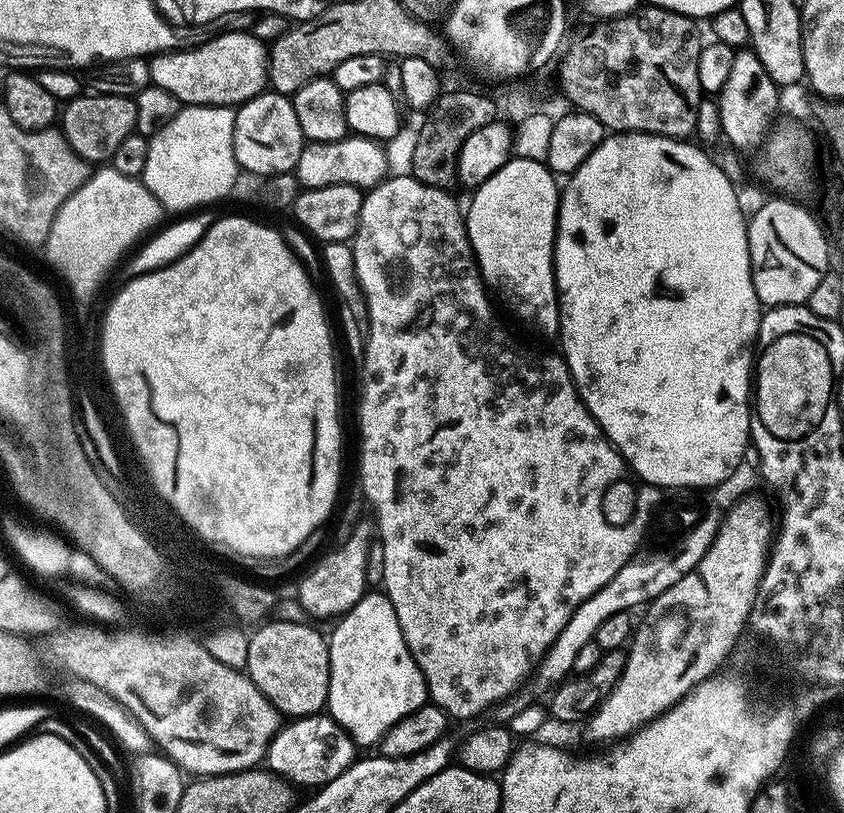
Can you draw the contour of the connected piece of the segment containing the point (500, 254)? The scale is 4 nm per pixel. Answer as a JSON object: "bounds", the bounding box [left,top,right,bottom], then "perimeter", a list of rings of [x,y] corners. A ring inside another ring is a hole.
{"bounds":[466,156,561,337],"perimeter":[[[516,156],[502,165],[486,182],[479,184],[471,193],[472,201],[466,204],[468,241],[476,255],[476,267],[489,289],[501,292],[508,304],[524,320],[532,320],[536,328],[555,337],[560,331],[560,301],[556,294],[554,274],[554,246],[556,245],[556,219],[560,209],[561,185],[543,160],[527,160]]]}

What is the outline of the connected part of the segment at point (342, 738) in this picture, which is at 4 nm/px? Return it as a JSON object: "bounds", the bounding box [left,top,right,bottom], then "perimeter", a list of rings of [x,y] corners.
{"bounds":[266,714,358,786],"perimeter":[[[317,714],[314,716],[301,716],[285,723],[275,738],[270,742],[268,755],[266,757],[266,768],[269,772],[276,773],[294,786],[300,784],[316,784],[312,786],[323,786],[338,778],[357,759],[358,745],[348,737],[348,732],[338,722],[327,714]]]}

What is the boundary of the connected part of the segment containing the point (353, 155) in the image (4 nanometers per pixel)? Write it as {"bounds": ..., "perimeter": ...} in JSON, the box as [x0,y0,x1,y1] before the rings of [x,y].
{"bounds":[294,134,389,190],"perimeter":[[[349,134],[343,140],[334,142],[305,143],[298,158],[294,175],[300,181],[301,189],[321,188],[322,186],[354,186],[361,190],[375,188],[389,175],[388,156],[384,153],[385,145],[364,136]]]}

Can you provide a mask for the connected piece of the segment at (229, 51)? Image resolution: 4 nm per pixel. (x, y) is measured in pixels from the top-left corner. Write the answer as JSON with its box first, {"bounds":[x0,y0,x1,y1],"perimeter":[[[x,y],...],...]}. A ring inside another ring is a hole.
{"bounds":[148,31,268,108],"perimeter":[[[251,31],[227,32],[200,48],[185,48],[153,55],[148,60],[152,83],[162,90],[170,90],[174,98],[178,98],[181,105],[213,104],[215,108],[226,108],[245,104],[250,98],[260,95],[268,84],[268,53],[265,41],[253,36]]]}

